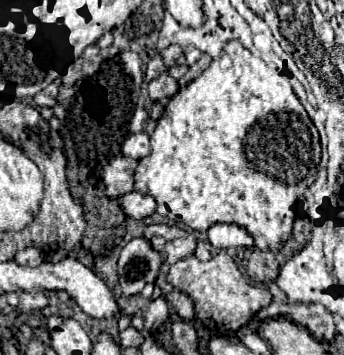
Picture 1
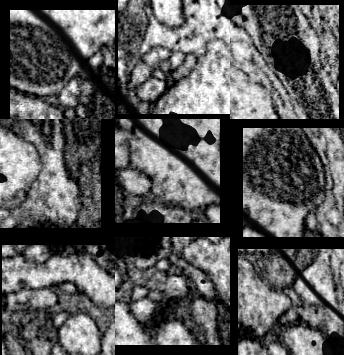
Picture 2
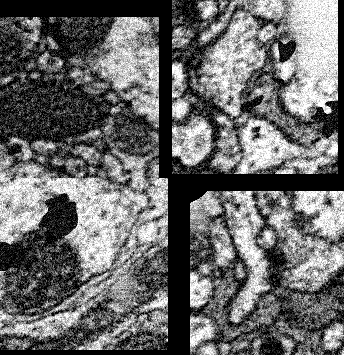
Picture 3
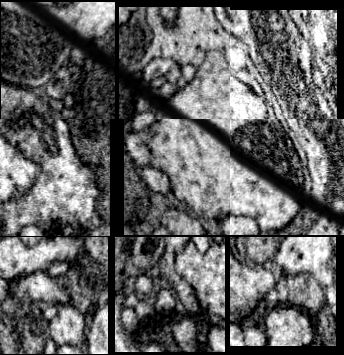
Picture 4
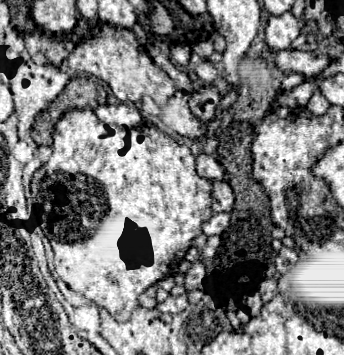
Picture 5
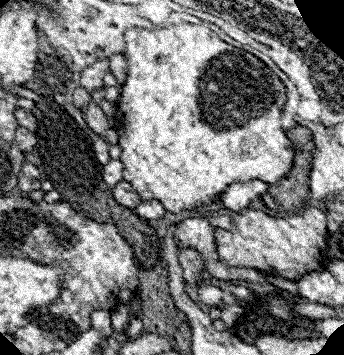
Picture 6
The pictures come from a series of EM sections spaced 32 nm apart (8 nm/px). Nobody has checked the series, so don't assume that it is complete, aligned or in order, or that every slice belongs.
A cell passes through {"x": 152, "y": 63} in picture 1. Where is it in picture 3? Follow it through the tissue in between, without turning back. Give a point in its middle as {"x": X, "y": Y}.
{"x": 92, "y": 157}

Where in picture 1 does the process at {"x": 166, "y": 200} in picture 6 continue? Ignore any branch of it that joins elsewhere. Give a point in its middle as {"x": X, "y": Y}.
{"x": 227, "y": 150}

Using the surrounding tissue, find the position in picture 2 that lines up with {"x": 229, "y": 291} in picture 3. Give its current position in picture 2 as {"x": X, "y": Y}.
{"x": 84, "y": 297}

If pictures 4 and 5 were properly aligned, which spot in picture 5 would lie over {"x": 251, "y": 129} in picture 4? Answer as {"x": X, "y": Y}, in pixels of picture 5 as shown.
{"x": 80, "y": 234}

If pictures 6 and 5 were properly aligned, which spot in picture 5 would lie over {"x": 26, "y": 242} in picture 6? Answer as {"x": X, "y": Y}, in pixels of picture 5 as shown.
{"x": 324, "y": 209}

